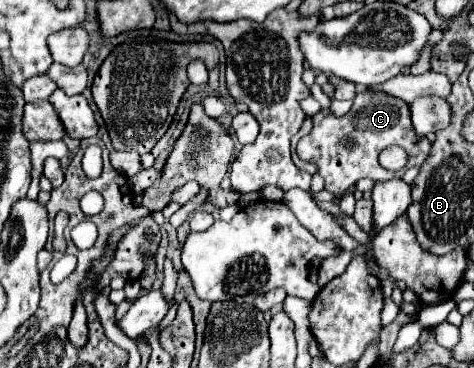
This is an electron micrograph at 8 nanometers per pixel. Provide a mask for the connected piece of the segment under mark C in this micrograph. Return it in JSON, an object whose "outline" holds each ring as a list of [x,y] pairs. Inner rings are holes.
{"outline":[[[361,90],[355,96],[353,108],[337,118],[329,108],[323,108],[313,116],[313,130],[299,140],[297,154],[301,160],[313,162],[319,168],[319,176],[325,180],[325,190],[333,192],[335,196],[343,194],[349,186],[353,186],[359,178],[371,178],[371,180],[391,180],[399,178],[405,170],[413,166],[421,166],[431,150],[431,142],[425,136],[417,136],[411,124],[409,104],[403,100],[397,100],[393,96],[387,96],[383,92],[373,90]],[[343,138],[353,138],[353,146],[343,146]],[[387,146],[401,146],[409,154],[409,162],[401,172],[387,172],[377,162],[377,156]]]}

